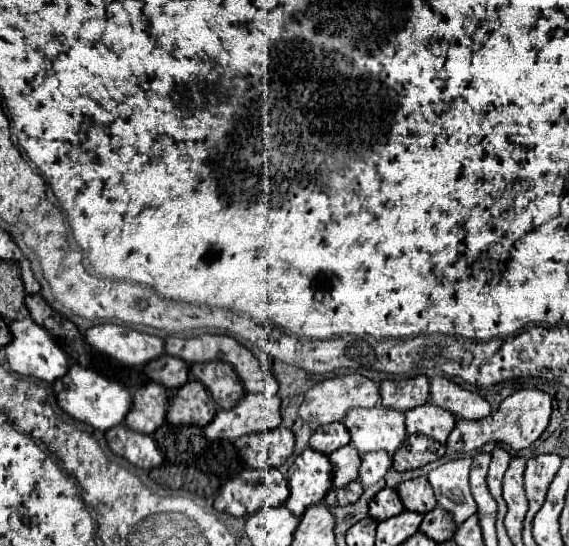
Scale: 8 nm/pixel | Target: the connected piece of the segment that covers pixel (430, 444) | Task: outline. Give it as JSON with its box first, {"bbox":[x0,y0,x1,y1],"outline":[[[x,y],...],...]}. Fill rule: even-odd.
{"bbox":[393,435,445,471],"outline":[[[409,435],[405,443],[393,455],[393,467],[397,471],[417,469],[427,465],[429,461],[439,459],[445,453],[445,445],[431,441],[431,437],[423,435]]]}

